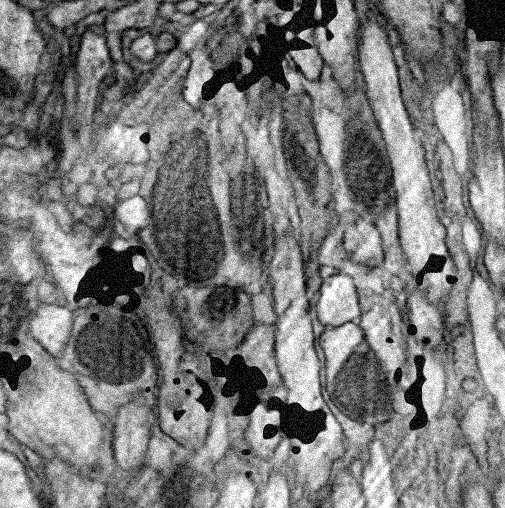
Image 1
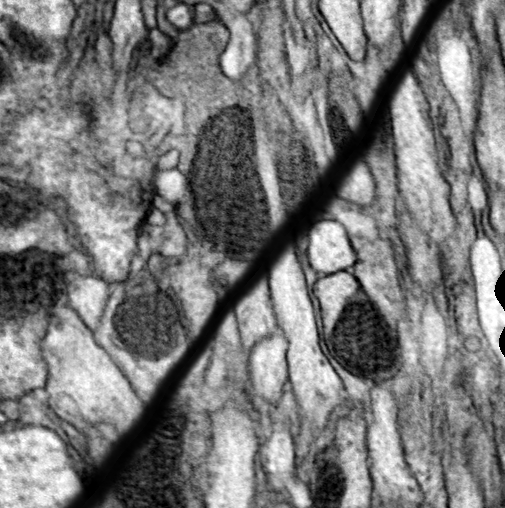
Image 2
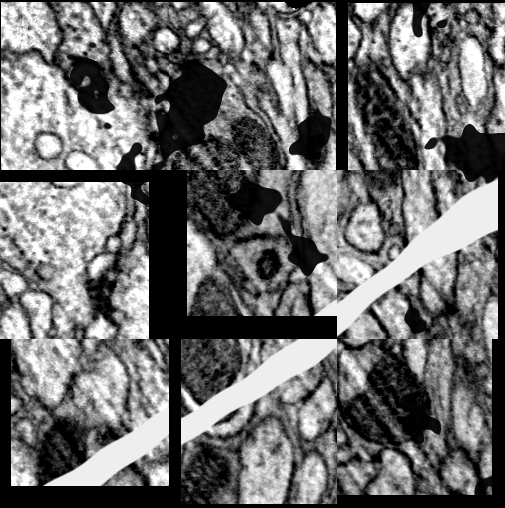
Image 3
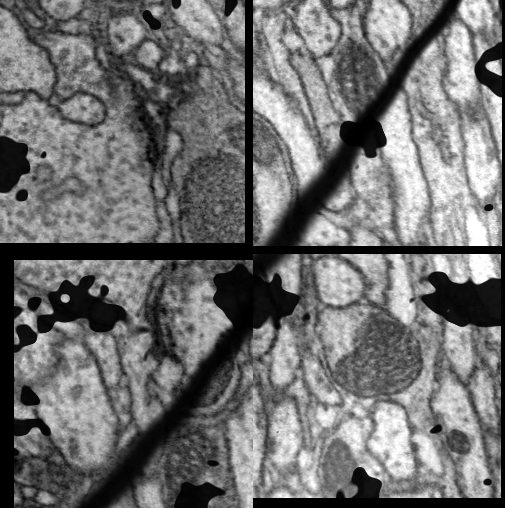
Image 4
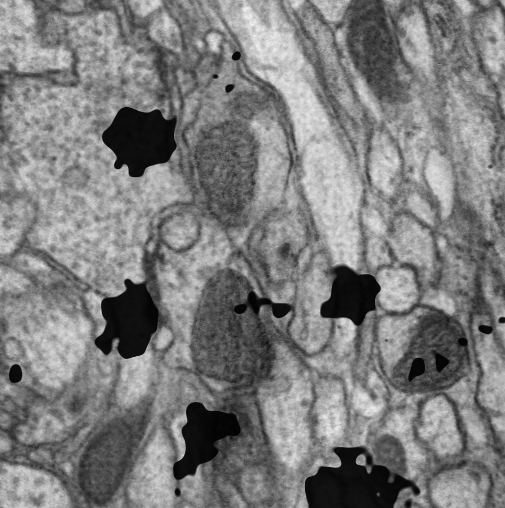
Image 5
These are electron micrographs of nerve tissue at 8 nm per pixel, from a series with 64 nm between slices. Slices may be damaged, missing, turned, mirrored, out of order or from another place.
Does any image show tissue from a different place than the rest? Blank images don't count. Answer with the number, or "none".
none

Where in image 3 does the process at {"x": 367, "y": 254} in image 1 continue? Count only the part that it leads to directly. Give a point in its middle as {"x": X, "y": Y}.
{"x": 364, "y": 230}

